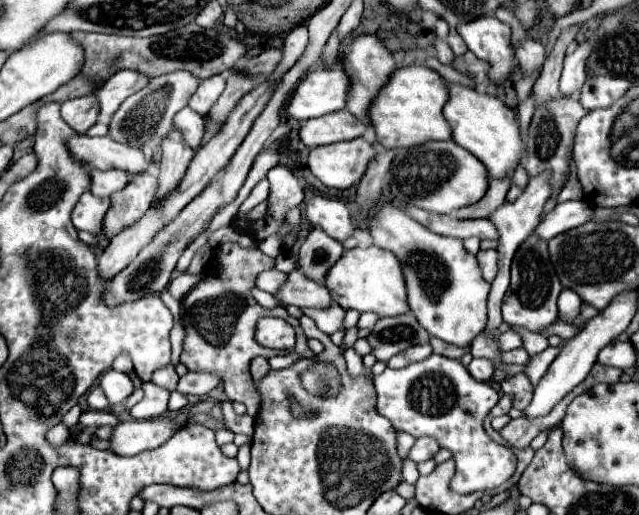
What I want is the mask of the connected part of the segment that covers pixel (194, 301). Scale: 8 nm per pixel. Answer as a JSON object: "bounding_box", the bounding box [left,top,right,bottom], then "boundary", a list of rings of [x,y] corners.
{"bounding_box":[181,242,289,418],"boundary":[[[226,242],[217,246],[213,252],[213,260],[209,264],[207,274],[215,274],[193,286],[187,296],[181,300],[181,322],[187,330],[187,338],[183,344],[181,362],[189,370],[207,370],[215,372],[223,380],[223,388],[227,398],[233,402],[243,402],[247,406],[247,414],[255,418],[259,408],[257,392],[251,384],[249,362],[255,356],[277,356],[285,354],[279,350],[263,348],[255,342],[255,324],[259,318],[277,316],[289,320],[285,308],[265,310],[251,296],[251,288],[255,288],[255,280],[261,272],[275,268],[275,258],[263,254],[259,248],[241,248],[238,243]]]}

